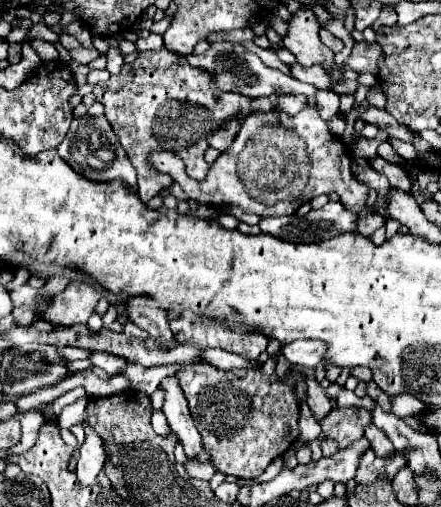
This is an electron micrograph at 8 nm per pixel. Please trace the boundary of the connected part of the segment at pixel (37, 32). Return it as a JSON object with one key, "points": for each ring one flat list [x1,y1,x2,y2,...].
{"points":[[40,22,33,25,33,27,29,30,29,34,27,34,26,39,28,40,28,43,35,39,43,39,45,41,54,43,55,41,59,40,59,36,51,31,44,22]]}

